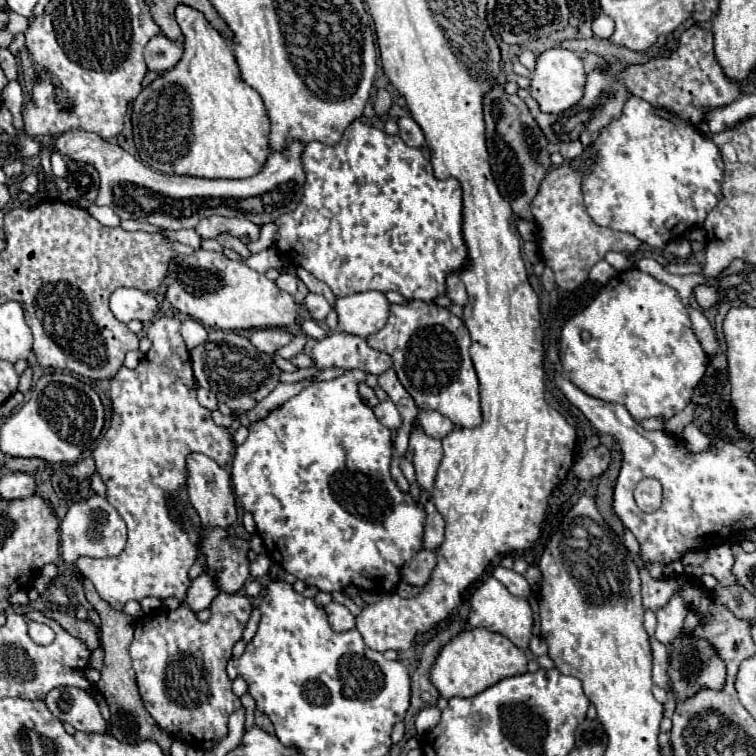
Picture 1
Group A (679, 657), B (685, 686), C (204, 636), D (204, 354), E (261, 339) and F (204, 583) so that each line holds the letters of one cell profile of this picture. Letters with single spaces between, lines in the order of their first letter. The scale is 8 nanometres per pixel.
A B
C
D
E
F

